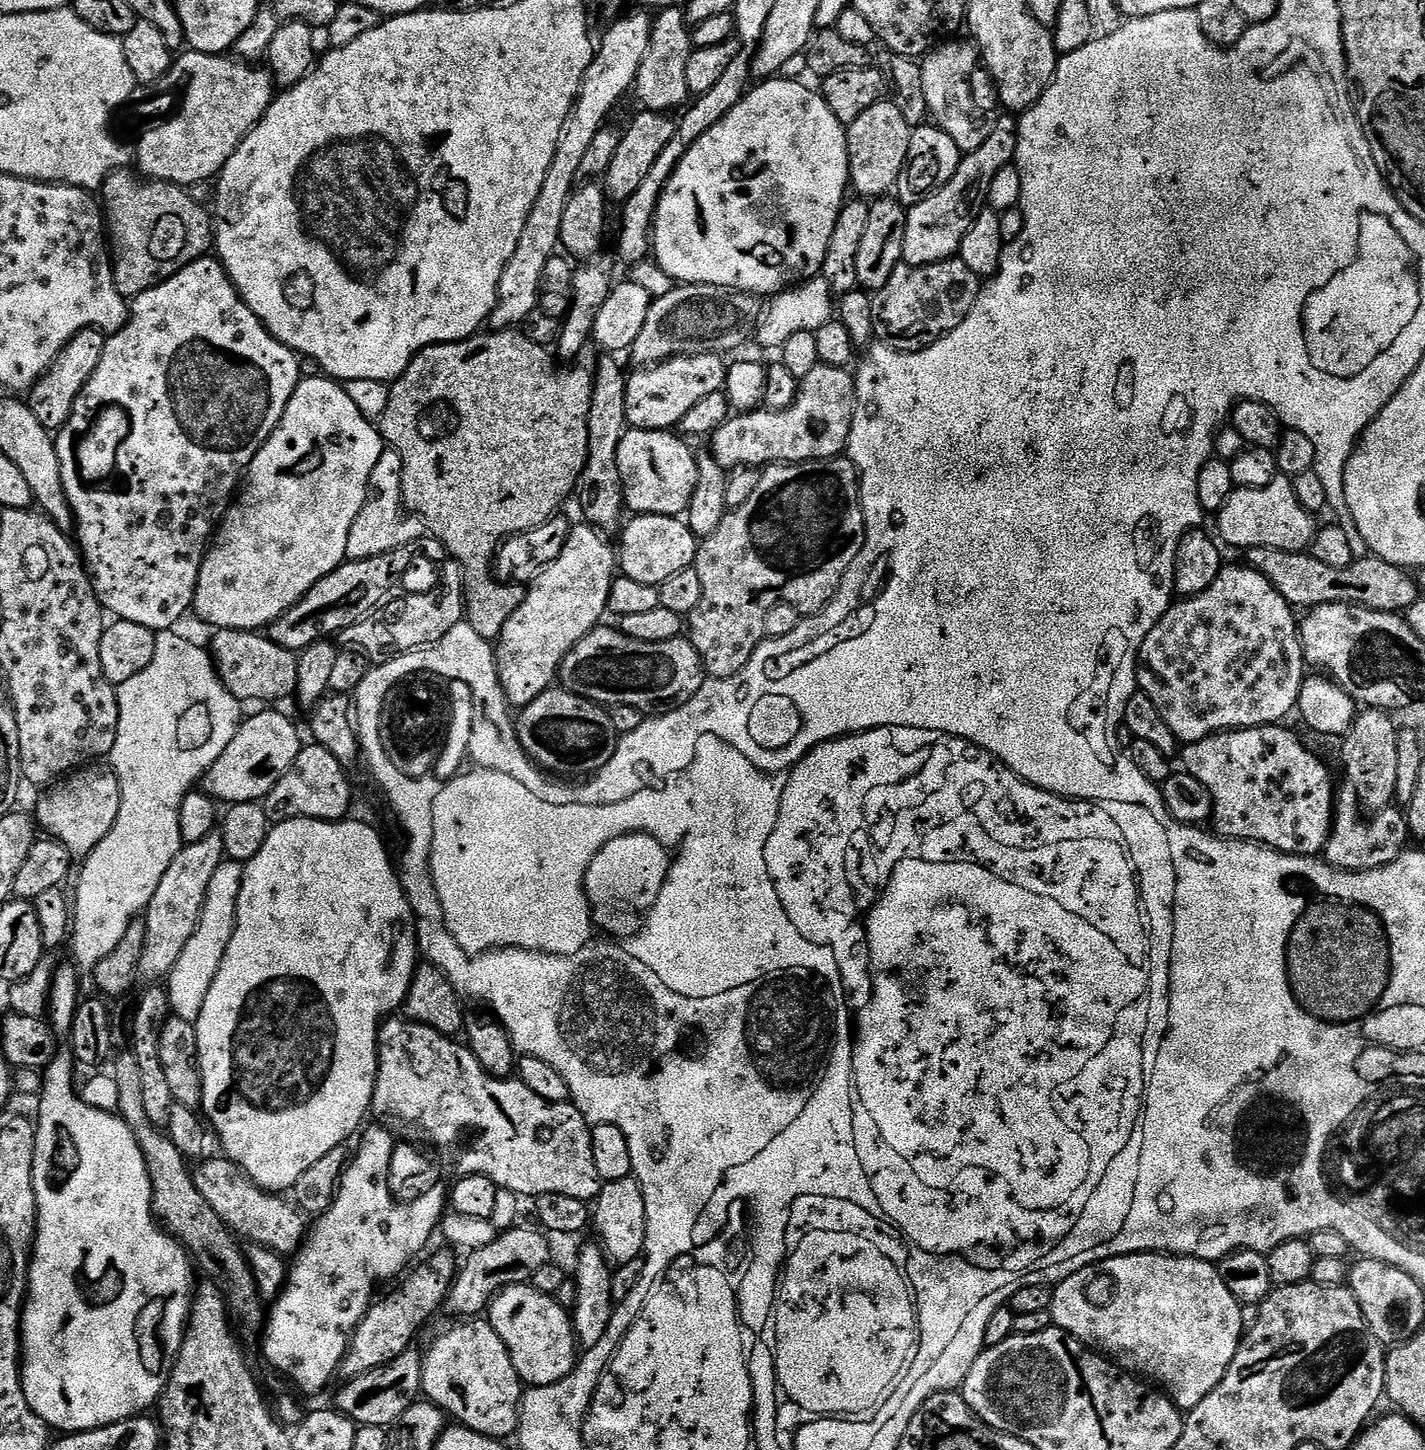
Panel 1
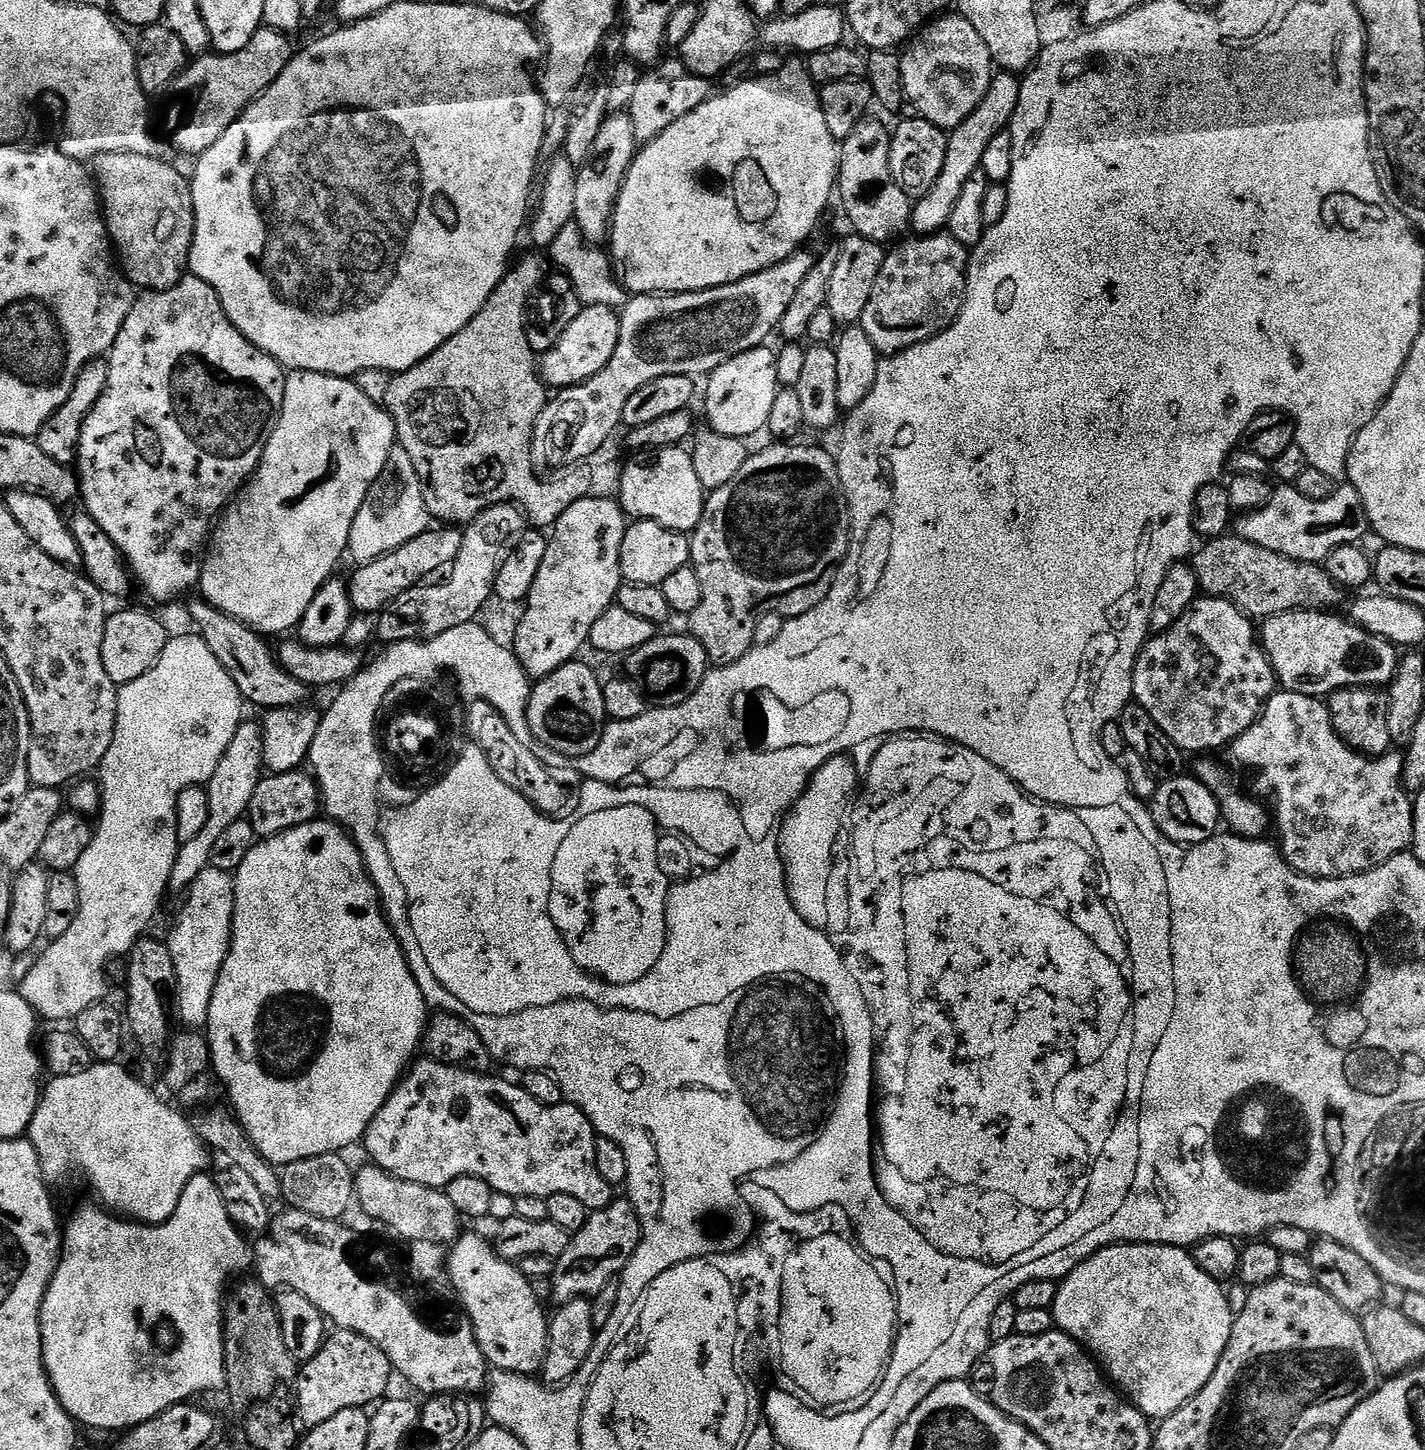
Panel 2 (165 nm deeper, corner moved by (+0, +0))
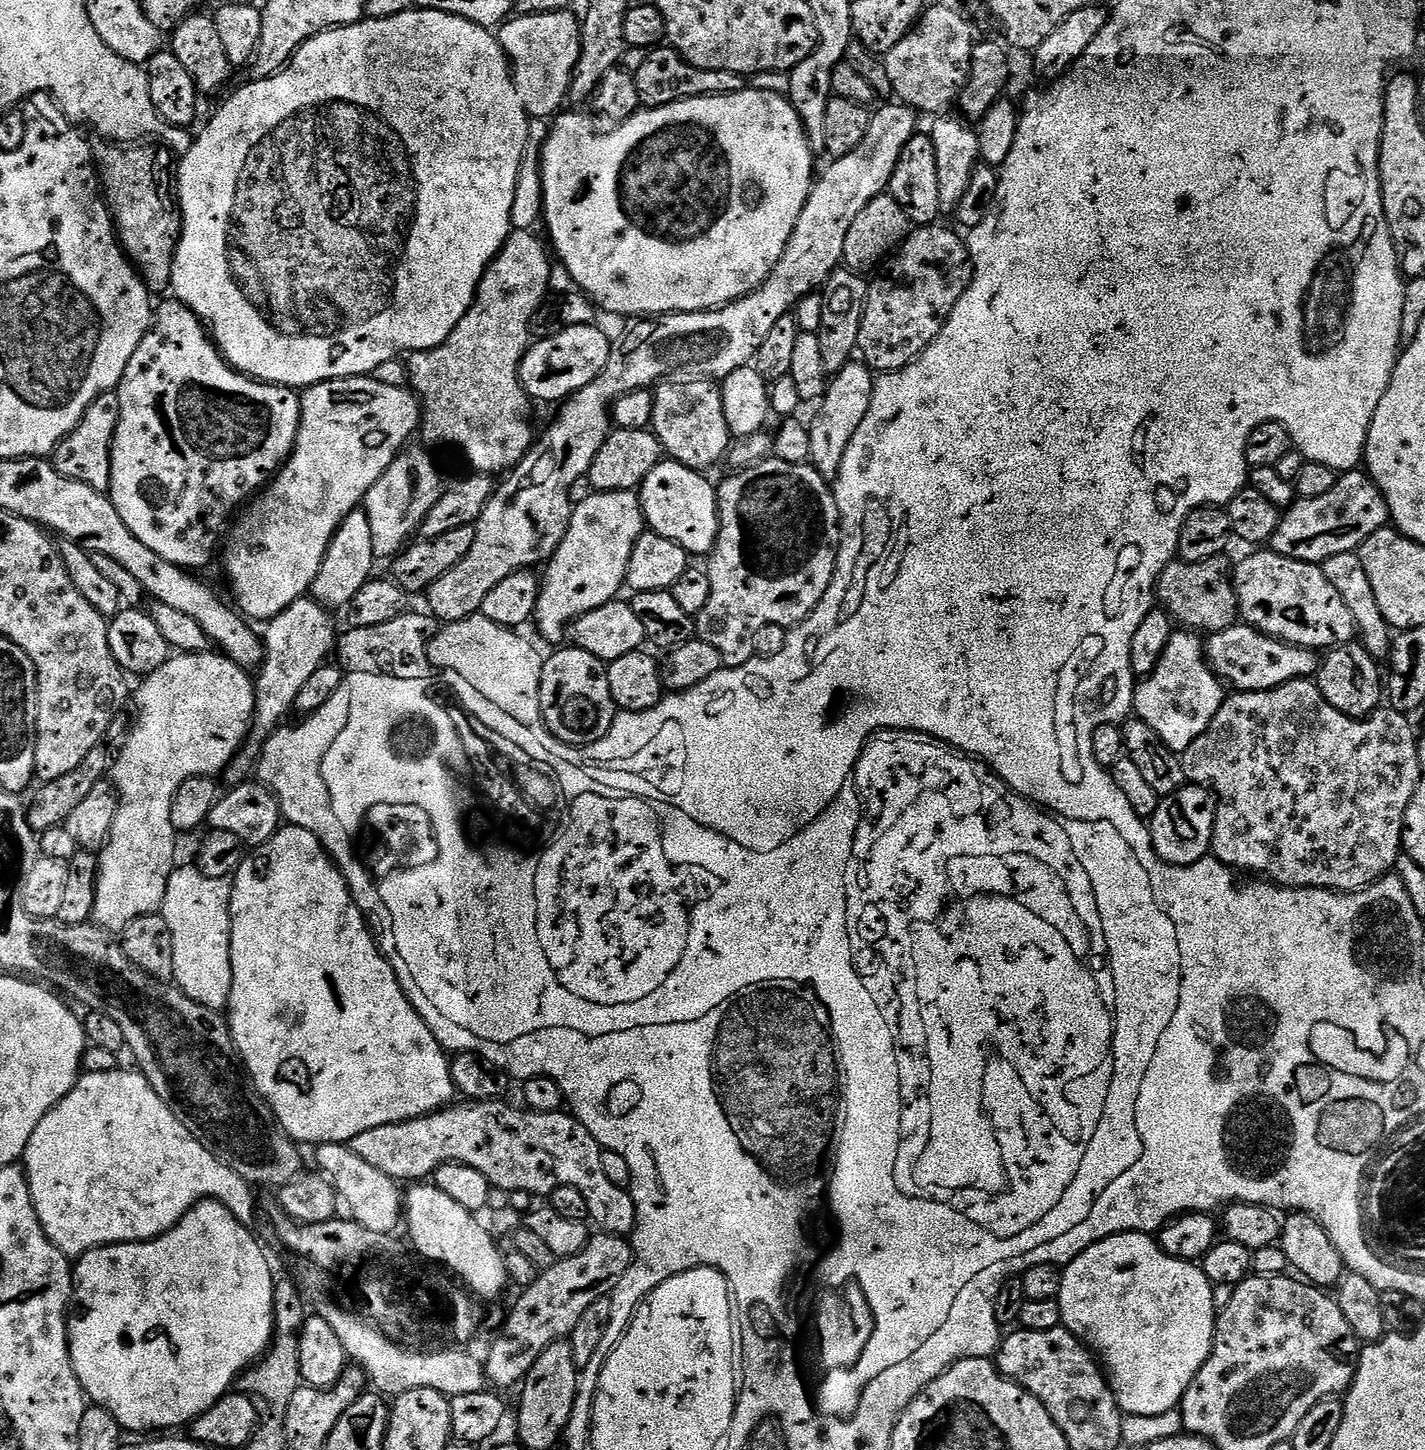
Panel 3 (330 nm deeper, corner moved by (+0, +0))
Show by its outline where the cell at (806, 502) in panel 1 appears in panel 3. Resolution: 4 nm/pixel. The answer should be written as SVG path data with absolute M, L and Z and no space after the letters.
M769 458L761 460L760 463L749 468L733 471L728 475L732 476L726 477L721 484L718 484L716 510L720 514L720 529L716 535L716 545L713 546L706 560L706 571L710 578L710 599L706 602L706 606L702 606L702 610L694 619L698 639L714 646L714 650L718 650L725 668L737 668L750 662L756 656L754 634L758 634L758 630L762 630L762 626L773 624L791 629L793 626L801 624L816 609L818 602L822 602L822 594L826 594L826 590L834 578L836 559L840 549L840 511L836 505L836 493L833 485L824 480L822 474L811 462L795 464L794 462L782 462L775 458Z

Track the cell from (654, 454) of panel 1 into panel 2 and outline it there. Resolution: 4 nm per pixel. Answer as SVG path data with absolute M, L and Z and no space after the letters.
M679 446L645 451L623 465L618 499L629 517L653 520L675 532L695 532L704 513L706 489L698 482L698 474L694 474L691 451L684 450Z

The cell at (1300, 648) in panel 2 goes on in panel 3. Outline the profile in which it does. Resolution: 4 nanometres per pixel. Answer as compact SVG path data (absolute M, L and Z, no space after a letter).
M1237 622L1226 630L1213 632L1206 640L1206 655L1212 673L1225 685L1233 684L1237 693L1268 692L1291 680L1307 680L1315 677L1318 656L1313 649L1285 644L1275 636L1262 634L1250 625Z

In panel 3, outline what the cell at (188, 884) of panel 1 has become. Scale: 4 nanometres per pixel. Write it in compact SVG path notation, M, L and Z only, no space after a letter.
M301 598L293 601L292 604L286 606L284 610L278 613L267 621L265 632L262 632L264 642L264 663L260 665L254 676L254 708L252 710L252 723L250 731L246 737L246 743L241 747L240 751L232 757L231 763L224 769L222 776L229 781L229 785L235 786L243 784L249 779L248 776L253 775L254 765L257 763L260 755L260 749L264 747L269 736L276 731L277 727L285 723L284 720L288 715L293 715L296 707L296 699L298 693L302 691L302 686L306 686L306 681L309 680L314 670L325 667L327 656L333 655L338 639L338 628L332 625L333 613L324 605L319 604L317 600L311 598Z

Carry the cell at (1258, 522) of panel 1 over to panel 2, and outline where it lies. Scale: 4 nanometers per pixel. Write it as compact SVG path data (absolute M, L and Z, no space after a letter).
M1350 483L1337 487L1336 493L1326 498L1326 502L1313 502L1311 498L1298 494L1294 486L1280 486L1273 491L1266 506L1253 512L1243 513L1235 521L1234 532L1246 542L1254 542L1254 546L1266 546L1266 550L1274 550L1274 554L1289 556L1307 564L1320 564L1328 557L1330 550L1347 544L1360 544L1363 536L1369 535L1370 525L1366 510L1362 506L1362 498Z

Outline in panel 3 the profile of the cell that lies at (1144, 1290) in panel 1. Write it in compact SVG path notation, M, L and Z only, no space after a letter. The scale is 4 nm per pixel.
M1119 1232L1105 1240L1091 1244L1085 1252L1078 1254L1063 1269L1064 1277L1060 1287L1060 1319L1063 1327L1067 1328L1081 1344L1087 1346L1094 1353L1106 1379L1112 1388L1114 1398L1118 1402L1121 1413L1129 1416L1161 1416L1167 1412L1179 1409L1180 1399L1186 1394L1190 1382L1202 1370L1206 1358L1210 1358L1210 1350L1216 1333L1216 1318L1218 1307L1214 1304L1212 1289L1214 1285L1208 1281L1203 1267L1191 1260L1179 1260L1161 1249L1159 1243L1146 1232Z

